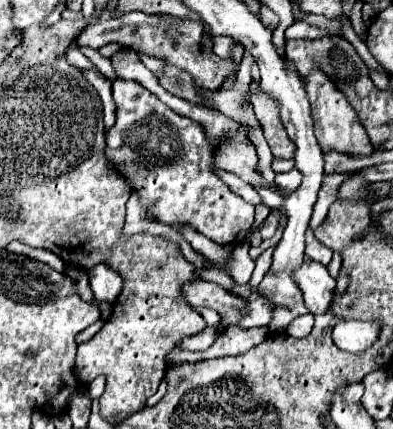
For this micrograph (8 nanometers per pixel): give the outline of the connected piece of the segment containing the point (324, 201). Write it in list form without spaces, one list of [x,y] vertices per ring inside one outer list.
[[[332,175],[332,177],[328,177],[328,179],[322,181],[316,205],[314,205],[314,215],[312,215],[309,223],[312,231],[314,231],[314,229],[316,229],[316,227],[326,219],[326,213],[328,213],[330,205],[334,203],[334,197],[336,197],[338,187],[340,187],[340,183],[346,181],[346,179],[348,179],[348,177]]]

